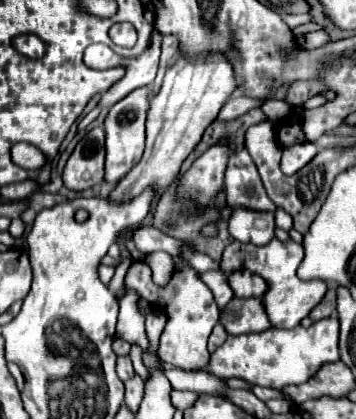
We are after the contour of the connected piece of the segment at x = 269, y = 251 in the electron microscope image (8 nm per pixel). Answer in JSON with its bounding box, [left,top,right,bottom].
[220,238,326,330]

